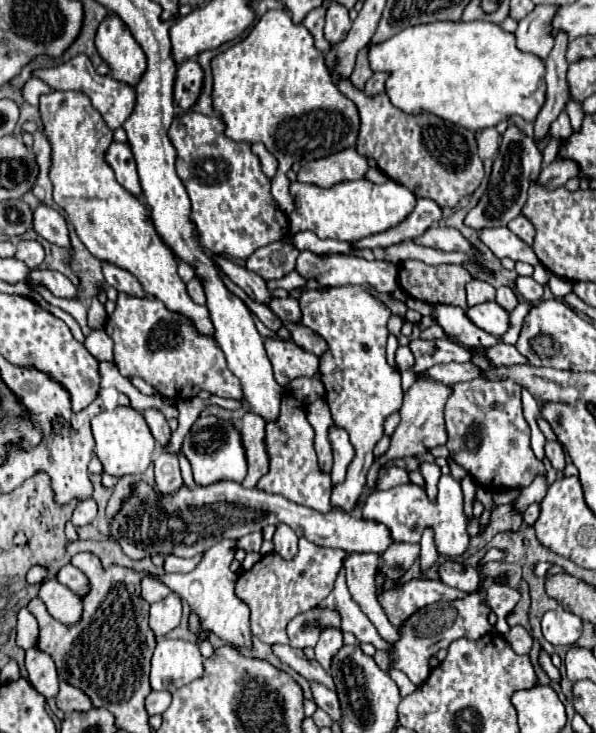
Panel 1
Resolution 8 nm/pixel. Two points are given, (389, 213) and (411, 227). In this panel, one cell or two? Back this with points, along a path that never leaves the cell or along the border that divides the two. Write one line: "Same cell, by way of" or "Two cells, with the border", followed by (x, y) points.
Two cells, with the border (357, 242), (371, 235), (384, 233), (402, 223), (413, 211), (418, 198)

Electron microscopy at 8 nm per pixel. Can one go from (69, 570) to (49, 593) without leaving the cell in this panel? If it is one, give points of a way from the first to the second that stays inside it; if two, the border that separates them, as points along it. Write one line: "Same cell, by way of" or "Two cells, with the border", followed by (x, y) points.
Two cells, with the border (56, 578), (63, 585), (66, 585), (66, 588), (69, 588), (73, 593), (75, 593), (75, 595), (78, 595), (80, 598), (82, 598)

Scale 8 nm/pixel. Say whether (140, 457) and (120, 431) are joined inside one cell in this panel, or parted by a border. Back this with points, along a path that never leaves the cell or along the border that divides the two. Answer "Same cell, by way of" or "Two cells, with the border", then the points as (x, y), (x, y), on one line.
Same cell, by way of (133, 446)

